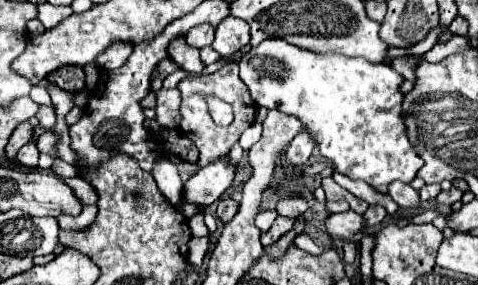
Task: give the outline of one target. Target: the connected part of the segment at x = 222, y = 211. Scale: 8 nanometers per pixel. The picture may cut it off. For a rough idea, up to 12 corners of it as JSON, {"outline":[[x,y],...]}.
{"outline":[[223,198],[217,206],[217,218],[227,224],[237,214],[239,204]]}

